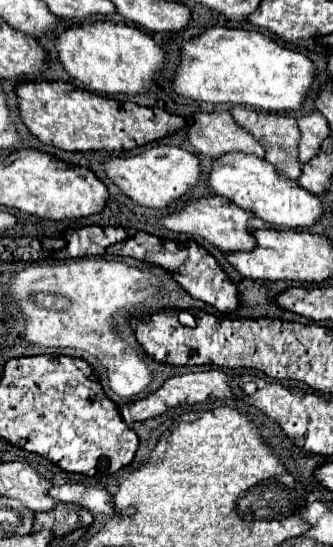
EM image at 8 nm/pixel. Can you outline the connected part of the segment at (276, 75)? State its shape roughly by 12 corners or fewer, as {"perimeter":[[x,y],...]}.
{"perimeter":[[261,31],[183,45],[173,89],[297,113],[317,67]]}

